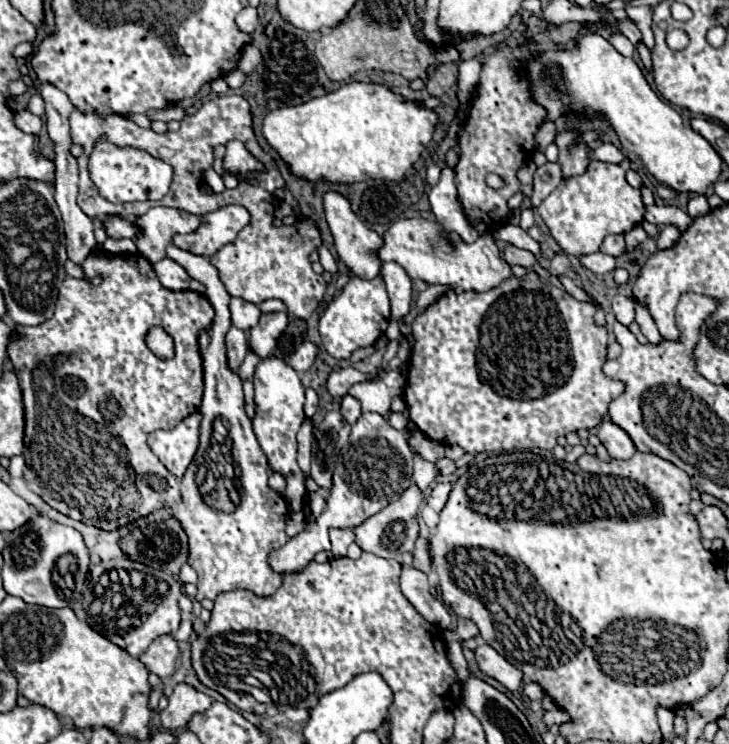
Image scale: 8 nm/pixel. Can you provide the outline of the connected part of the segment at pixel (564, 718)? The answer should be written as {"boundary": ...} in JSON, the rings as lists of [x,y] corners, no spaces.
{"boundary":[[[555,707],[545,712],[543,721],[548,727],[551,727],[554,724],[560,725],[561,723],[569,722],[571,718],[565,711],[559,709],[559,707]]]}

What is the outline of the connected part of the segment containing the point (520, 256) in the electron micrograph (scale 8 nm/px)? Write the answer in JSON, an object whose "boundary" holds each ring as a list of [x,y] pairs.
{"boundary":[[[507,245],[503,257],[505,257],[505,261],[507,261],[509,265],[521,265],[521,267],[525,267],[525,269],[529,269],[529,267],[535,265],[535,255],[533,255],[533,253],[523,251],[523,249],[517,249],[517,247],[513,247],[513,245]]]}

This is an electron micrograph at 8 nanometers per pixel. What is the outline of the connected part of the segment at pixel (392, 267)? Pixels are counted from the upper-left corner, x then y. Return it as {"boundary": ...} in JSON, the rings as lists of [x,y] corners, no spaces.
{"boundary":[[[383,263],[381,277],[387,285],[387,293],[391,299],[391,319],[399,321],[409,313],[411,305],[411,279],[405,269],[397,263]]]}

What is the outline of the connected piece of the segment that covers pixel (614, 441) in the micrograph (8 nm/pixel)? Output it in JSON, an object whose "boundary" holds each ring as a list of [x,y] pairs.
{"boundary":[[[605,419],[597,431],[597,437],[601,439],[601,443],[605,445],[605,449],[609,451],[611,459],[629,459],[631,455],[635,455],[635,445],[629,439],[629,435],[617,427],[615,423],[611,423],[609,419]]]}

